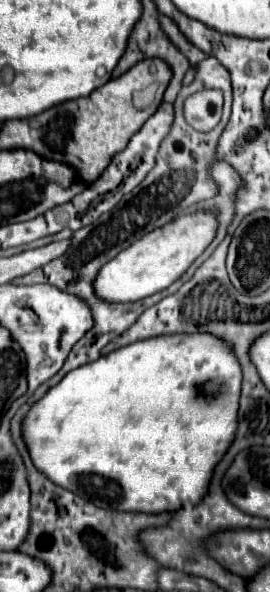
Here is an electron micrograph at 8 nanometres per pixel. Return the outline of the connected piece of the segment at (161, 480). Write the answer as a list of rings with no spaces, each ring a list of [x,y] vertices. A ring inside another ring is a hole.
[[[211,334],[155,336],[113,350],[111,354],[105,354],[95,362],[71,370],[59,384],[49,388],[47,394],[29,408],[27,416],[21,420],[21,434],[29,450],[29,456],[39,472],[45,472],[49,480],[61,484],[61,488],[67,488],[69,492],[77,492],[77,496],[93,502],[95,506],[105,510],[121,510],[121,512],[171,512],[173,508],[177,510],[181,506],[191,506],[195,500],[205,496],[213,468],[229,448],[237,428],[239,390],[241,390],[241,368],[229,344],[225,344],[223,340]]]

